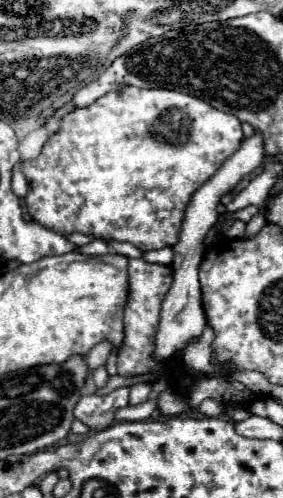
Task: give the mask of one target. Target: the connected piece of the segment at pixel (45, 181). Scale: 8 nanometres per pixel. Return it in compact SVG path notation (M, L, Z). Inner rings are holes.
M122 87L118 91L110 91L110 93L102 95L100 99L96 99L88 107L78 107L78 109L70 111L68 115L64 115L62 123L60 123L60 131L50 135L42 153L32 161L22 163L22 173L24 173L24 177L28 179L28 185L30 185L28 195L26 195L26 207L28 207L30 217L36 223L40 223L42 227L46 227L46 229L50 229L58 235L82 233L82 235L92 235L92 237L104 237L108 241L128 241L128 243L140 247L142 251L172 247L178 241L180 227L182 227L182 221L184 221L184 211L190 203L190 197L196 193L196 189L200 189L224 165L224 161L228 157L232 157L238 151L242 139L244 137L242 137L240 121L234 115L228 115L228 113L222 113L222 111L214 109L212 105L208 105L202 99L196 99L192 95L172 91L172 89Z

